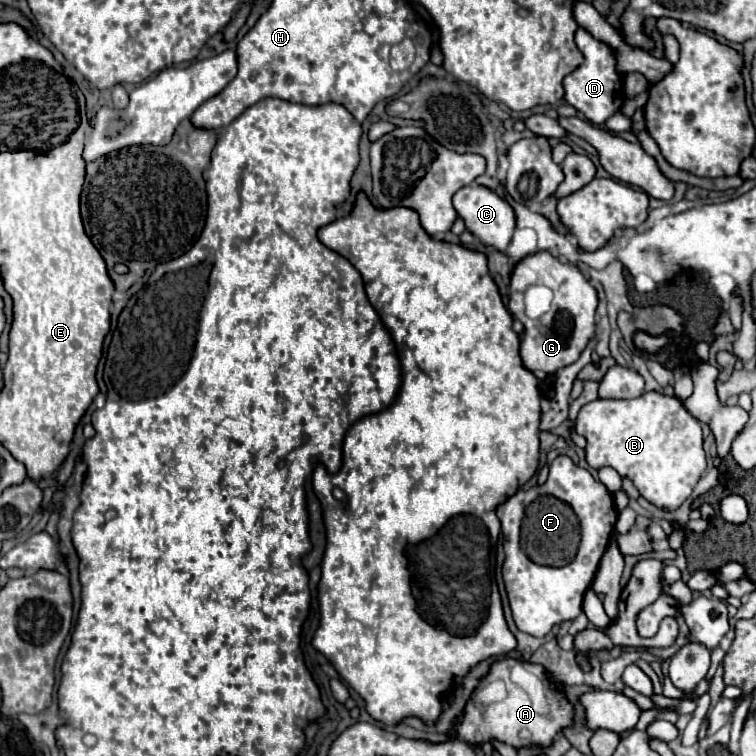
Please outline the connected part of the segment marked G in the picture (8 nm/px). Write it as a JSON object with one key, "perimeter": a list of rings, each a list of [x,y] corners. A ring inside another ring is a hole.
{"perimeter":[[[538,251],[518,261],[510,279],[508,309],[524,325],[520,357],[526,369],[530,371],[540,369],[544,373],[554,373],[574,363],[588,345],[588,341],[594,337],[596,307],[598,307],[598,293],[576,265],[562,263],[550,251]],[[528,285],[546,285],[548,289],[554,291],[554,301],[550,311],[538,319],[530,319],[524,313],[524,291],[528,289]]]}

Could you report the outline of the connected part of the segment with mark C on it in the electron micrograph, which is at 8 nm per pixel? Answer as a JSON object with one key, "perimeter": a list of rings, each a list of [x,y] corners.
{"perimeter":[[[470,183],[454,195],[454,209],[464,219],[466,229],[472,231],[480,241],[484,241],[486,245],[490,245],[498,251],[506,251],[506,247],[512,239],[512,231],[516,227],[516,213],[504,197],[500,197],[496,191],[492,191],[488,187]]]}

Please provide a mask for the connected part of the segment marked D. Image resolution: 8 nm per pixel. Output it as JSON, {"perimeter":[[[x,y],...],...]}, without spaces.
{"perimeter":[[[584,29],[576,31],[576,45],[584,55],[584,63],[576,71],[566,75],[566,79],[562,81],[564,83],[564,99],[572,107],[576,107],[580,113],[584,113],[588,121],[600,125],[606,119],[610,119],[614,113],[620,111],[620,91],[622,91],[620,81],[622,79],[614,71],[612,51],[604,43],[596,41],[588,31],[584,31]]]}

